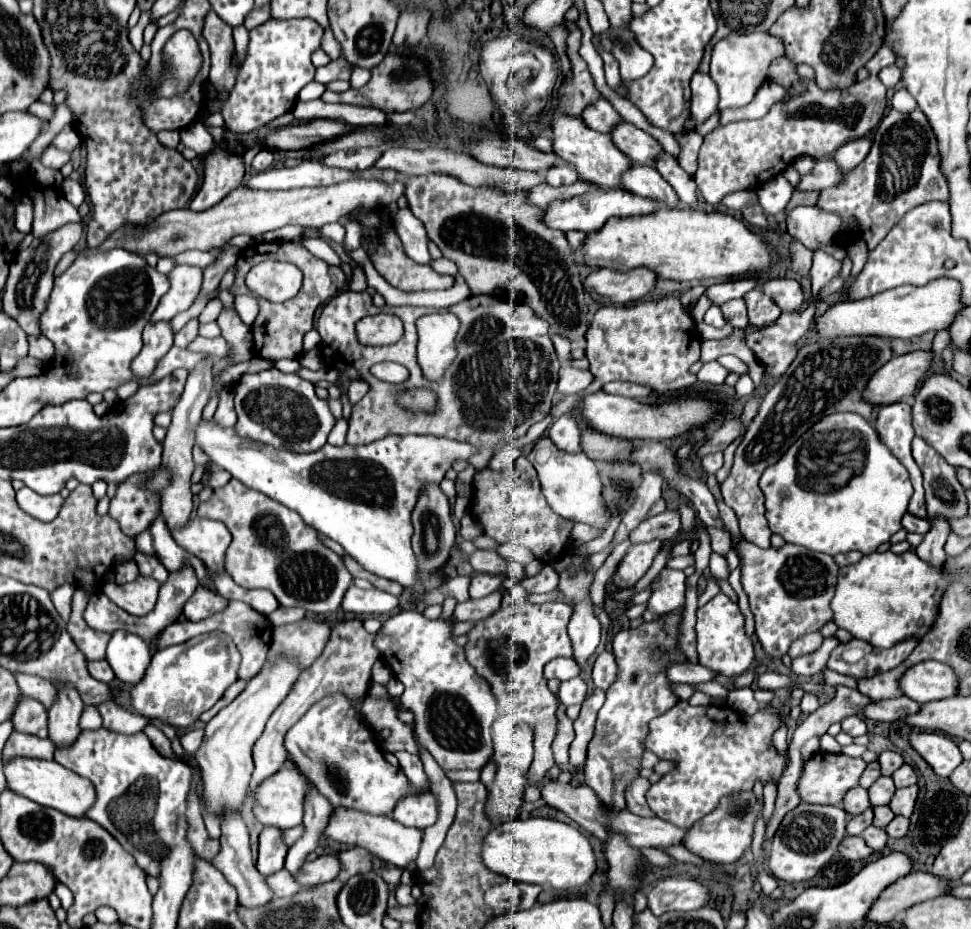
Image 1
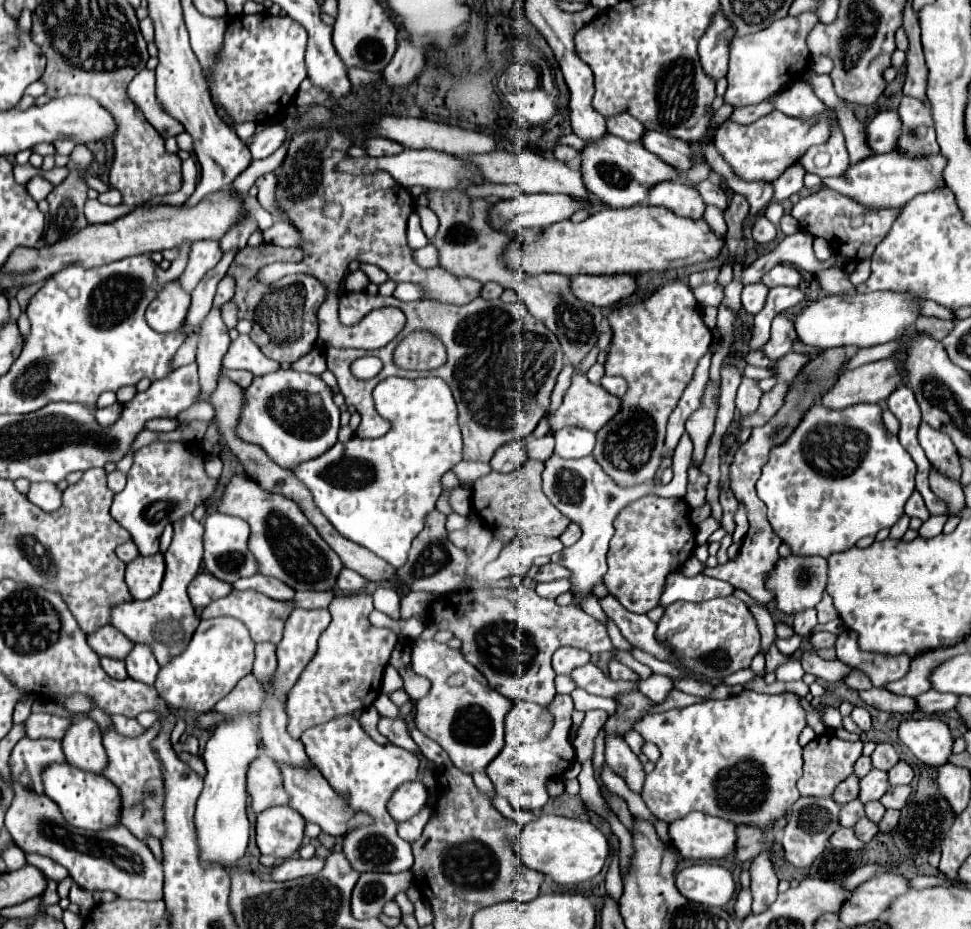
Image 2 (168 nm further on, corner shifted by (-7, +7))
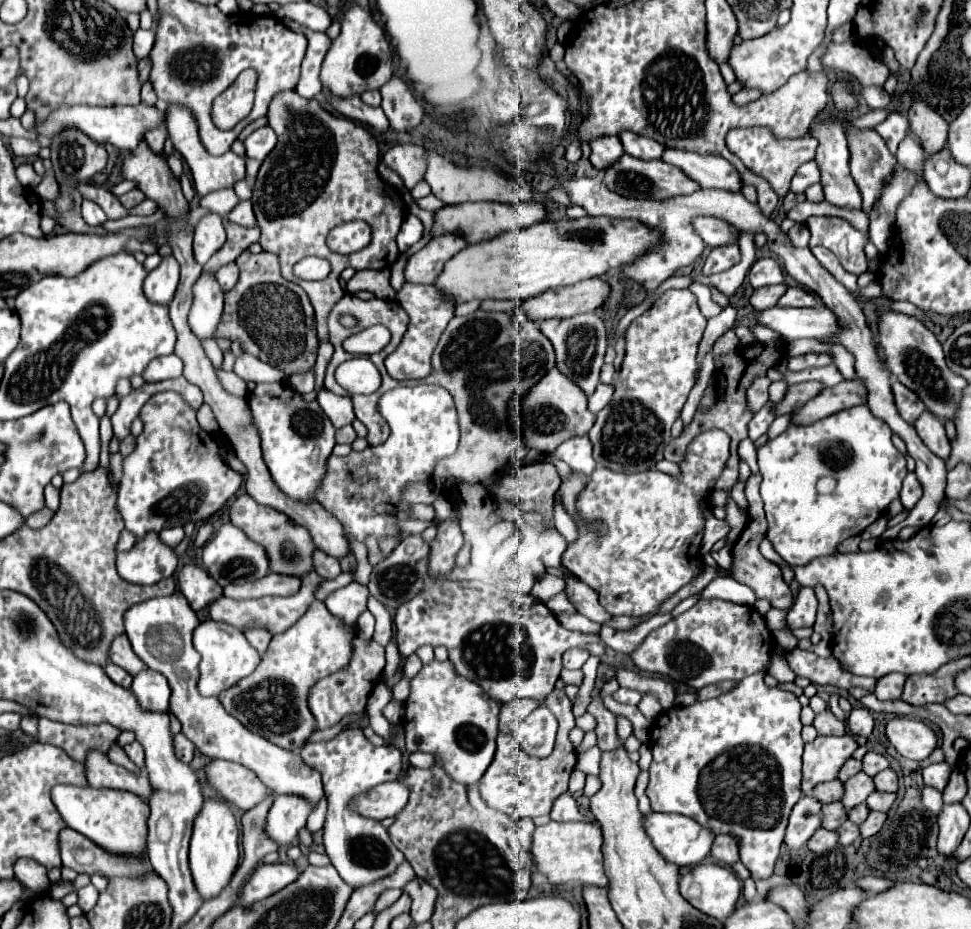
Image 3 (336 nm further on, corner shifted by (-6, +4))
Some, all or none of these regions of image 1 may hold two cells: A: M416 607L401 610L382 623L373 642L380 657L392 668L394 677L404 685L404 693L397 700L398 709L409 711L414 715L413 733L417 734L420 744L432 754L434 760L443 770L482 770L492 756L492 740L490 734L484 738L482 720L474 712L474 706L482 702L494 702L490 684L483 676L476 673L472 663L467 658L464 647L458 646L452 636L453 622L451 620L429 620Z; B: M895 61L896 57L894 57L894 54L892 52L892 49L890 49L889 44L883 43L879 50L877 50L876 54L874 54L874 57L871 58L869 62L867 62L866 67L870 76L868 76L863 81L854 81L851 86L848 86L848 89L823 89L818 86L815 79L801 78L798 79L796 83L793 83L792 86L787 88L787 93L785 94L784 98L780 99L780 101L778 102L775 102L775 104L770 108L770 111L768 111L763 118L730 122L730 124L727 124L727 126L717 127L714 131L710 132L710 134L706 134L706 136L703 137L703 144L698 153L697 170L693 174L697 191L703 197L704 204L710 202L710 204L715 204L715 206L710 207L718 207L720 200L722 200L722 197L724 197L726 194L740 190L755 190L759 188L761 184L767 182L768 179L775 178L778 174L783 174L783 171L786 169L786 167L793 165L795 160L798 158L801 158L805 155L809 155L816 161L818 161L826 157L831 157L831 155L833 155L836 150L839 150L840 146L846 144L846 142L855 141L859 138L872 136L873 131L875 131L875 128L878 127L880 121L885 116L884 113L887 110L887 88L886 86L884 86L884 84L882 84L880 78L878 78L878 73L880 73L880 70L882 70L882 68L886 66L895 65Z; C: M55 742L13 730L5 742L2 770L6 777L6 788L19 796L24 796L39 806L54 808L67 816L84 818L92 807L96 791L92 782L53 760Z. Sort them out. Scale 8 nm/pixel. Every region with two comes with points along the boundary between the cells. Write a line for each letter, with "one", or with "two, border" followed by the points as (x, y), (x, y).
A: one
B: one
C: two, border (4, 760), (10, 756), (17, 755), (52, 760)

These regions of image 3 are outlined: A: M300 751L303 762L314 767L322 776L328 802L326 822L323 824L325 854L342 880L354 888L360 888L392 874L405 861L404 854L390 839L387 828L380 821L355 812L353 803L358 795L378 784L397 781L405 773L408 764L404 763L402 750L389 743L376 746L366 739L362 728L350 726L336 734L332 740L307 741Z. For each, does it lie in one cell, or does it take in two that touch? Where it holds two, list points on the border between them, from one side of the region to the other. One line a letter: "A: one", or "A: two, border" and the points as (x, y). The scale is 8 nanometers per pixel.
A: one

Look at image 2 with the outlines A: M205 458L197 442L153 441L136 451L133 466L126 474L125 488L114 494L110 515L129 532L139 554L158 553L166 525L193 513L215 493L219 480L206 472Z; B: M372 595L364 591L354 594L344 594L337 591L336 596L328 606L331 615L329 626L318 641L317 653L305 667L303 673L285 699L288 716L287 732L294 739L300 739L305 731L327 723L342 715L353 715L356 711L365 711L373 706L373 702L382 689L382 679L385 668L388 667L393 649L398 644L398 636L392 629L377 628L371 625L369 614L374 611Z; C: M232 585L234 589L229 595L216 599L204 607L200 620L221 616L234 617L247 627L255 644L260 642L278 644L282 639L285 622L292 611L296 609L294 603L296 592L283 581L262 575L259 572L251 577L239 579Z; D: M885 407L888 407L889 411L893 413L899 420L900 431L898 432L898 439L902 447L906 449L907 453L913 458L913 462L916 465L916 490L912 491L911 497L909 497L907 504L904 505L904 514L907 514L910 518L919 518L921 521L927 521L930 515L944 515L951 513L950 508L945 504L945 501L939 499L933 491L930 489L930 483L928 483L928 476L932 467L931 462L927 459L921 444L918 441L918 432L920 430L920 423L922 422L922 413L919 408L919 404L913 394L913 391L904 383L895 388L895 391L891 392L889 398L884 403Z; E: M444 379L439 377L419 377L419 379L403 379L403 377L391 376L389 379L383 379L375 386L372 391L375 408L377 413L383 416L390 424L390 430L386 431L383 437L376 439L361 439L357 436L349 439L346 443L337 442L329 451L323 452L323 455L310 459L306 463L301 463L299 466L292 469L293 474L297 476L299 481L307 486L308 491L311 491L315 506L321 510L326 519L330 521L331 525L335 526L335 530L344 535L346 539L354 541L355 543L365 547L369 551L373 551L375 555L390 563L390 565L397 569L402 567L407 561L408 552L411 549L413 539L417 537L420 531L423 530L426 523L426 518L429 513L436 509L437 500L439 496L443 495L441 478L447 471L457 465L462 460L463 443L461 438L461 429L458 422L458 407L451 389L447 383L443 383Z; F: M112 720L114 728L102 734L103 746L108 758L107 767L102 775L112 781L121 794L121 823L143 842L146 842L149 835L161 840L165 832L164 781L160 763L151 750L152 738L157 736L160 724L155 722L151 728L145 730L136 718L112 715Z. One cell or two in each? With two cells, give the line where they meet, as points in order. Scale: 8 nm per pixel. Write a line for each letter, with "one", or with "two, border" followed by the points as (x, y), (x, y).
A: one
B: one
C: two, border (234, 589), (253, 589), (278, 600), (293, 600)
D: two, border (916, 489), (922, 496), (923, 502), (930, 514)
E: one
F: two, border (113, 730), (128, 737), (138, 737), (146, 730)

